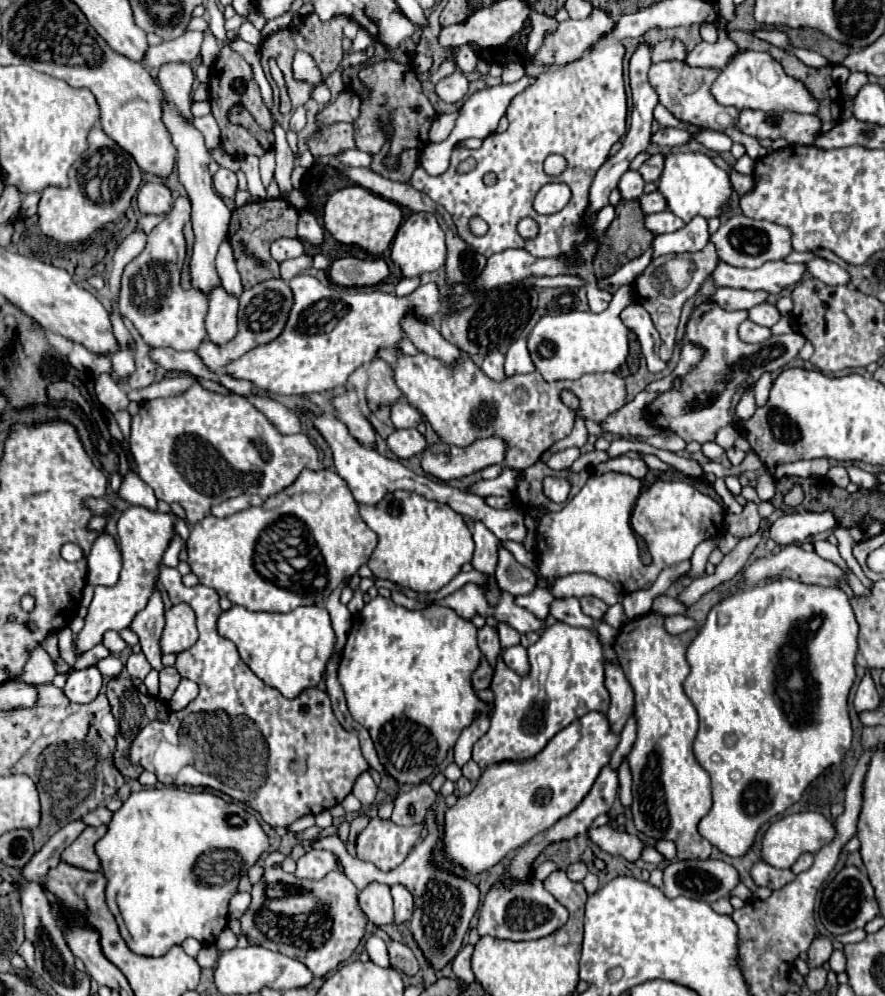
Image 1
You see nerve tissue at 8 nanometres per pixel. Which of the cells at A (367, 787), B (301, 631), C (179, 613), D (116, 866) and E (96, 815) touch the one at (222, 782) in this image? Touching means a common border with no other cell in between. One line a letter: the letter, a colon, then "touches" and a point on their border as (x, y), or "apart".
A: touches (356, 779)
B: touches (252, 669)
C: touches (195, 624)
D: touches (170, 785)
E: apart

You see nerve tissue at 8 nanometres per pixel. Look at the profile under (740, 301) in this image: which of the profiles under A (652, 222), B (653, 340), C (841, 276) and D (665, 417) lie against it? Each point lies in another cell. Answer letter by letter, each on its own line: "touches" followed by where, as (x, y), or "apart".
A: apart
B: apart
C: apart
D: touches (724, 308)

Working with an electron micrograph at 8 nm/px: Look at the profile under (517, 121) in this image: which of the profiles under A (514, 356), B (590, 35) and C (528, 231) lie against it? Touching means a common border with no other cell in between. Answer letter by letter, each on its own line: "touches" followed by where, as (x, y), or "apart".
A: apart
B: touches (576, 60)
C: touches (536, 223)

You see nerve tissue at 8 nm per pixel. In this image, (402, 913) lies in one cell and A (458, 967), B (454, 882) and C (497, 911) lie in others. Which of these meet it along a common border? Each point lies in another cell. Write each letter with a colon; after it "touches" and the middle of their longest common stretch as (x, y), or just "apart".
A: apart
B: touches (410, 893)
C: apart

